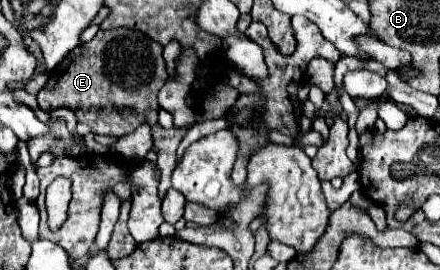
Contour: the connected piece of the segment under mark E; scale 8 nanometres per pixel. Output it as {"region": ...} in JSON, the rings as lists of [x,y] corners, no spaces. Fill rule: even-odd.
{"region":[[[112,28],[112,30],[98,30],[98,34],[86,42],[78,44],[50,74],[44,88],[38,92],[38,108],[50,112],[54,108],[66,106],[70,108],[78,122],[88,124],[96,134],[110,134],[110,136],[126,136],[134,132],[140,124],[158,124],[158,92],[168,80],[166,64],[162,58],[162,46],[152,40],[150,36],[142,34],[140,30],[132,28]]]}

